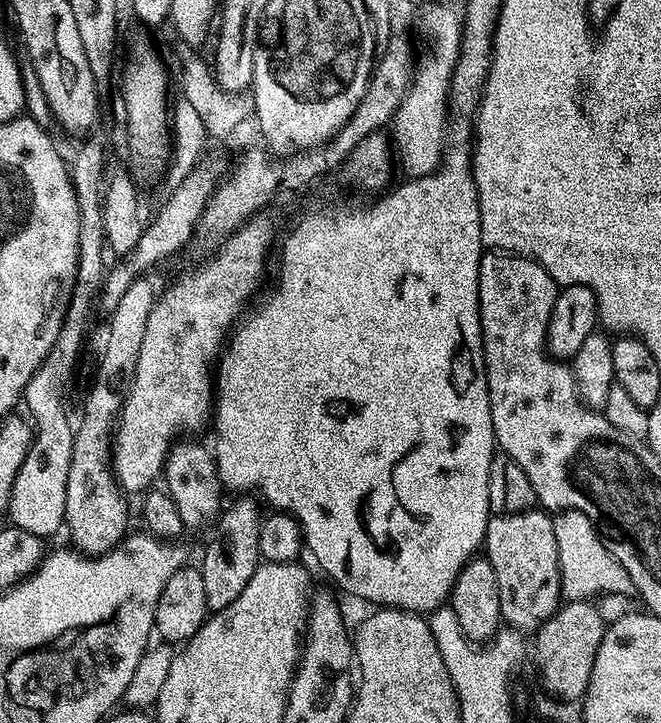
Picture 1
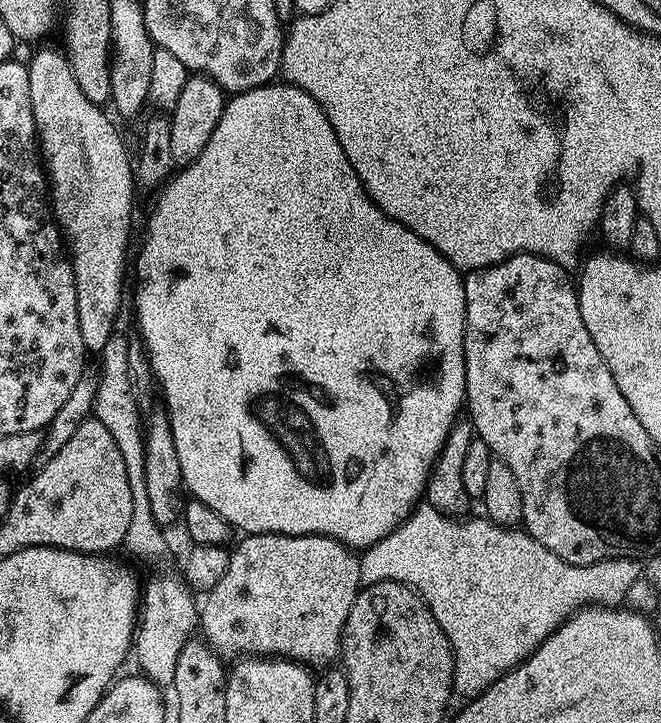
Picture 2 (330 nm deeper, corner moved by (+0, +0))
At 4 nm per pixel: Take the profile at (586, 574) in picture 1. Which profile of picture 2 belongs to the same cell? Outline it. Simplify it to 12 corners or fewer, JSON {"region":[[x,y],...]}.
{"region":[[427,502],[363,549],[407,584],[481,696],[573,612],[623,605],[642,564],[571,564]]}

